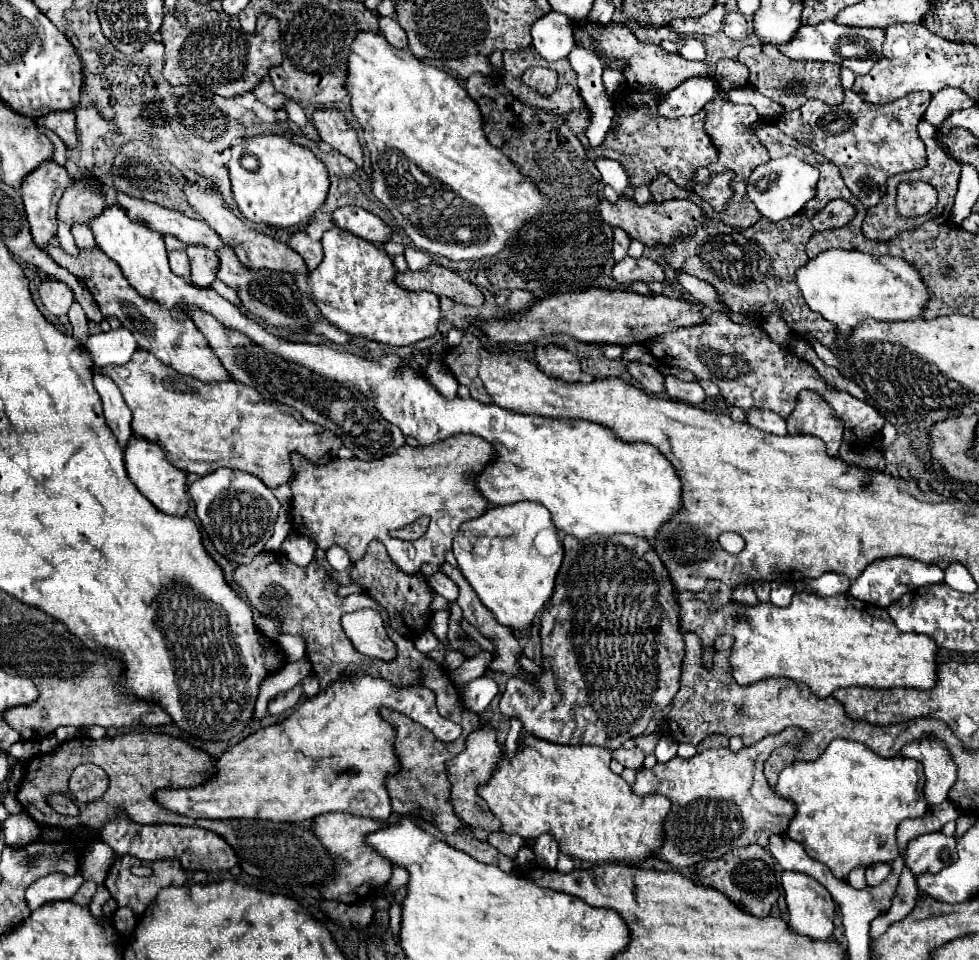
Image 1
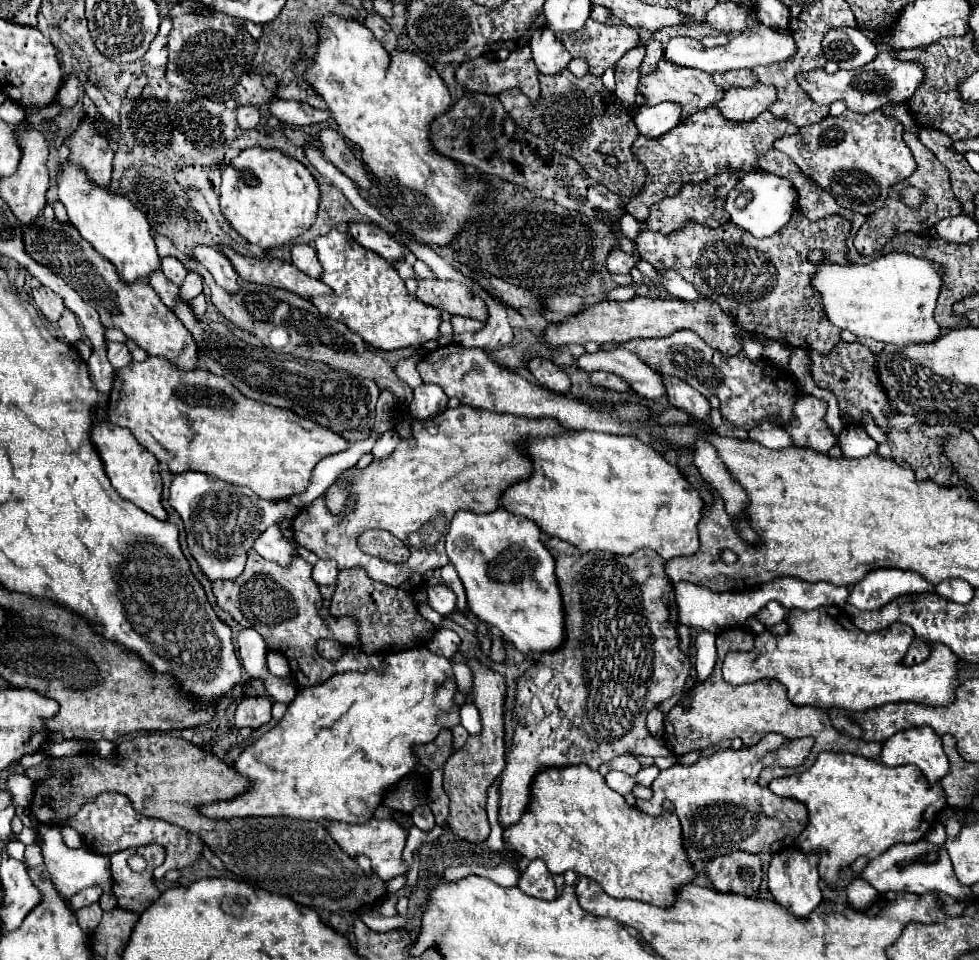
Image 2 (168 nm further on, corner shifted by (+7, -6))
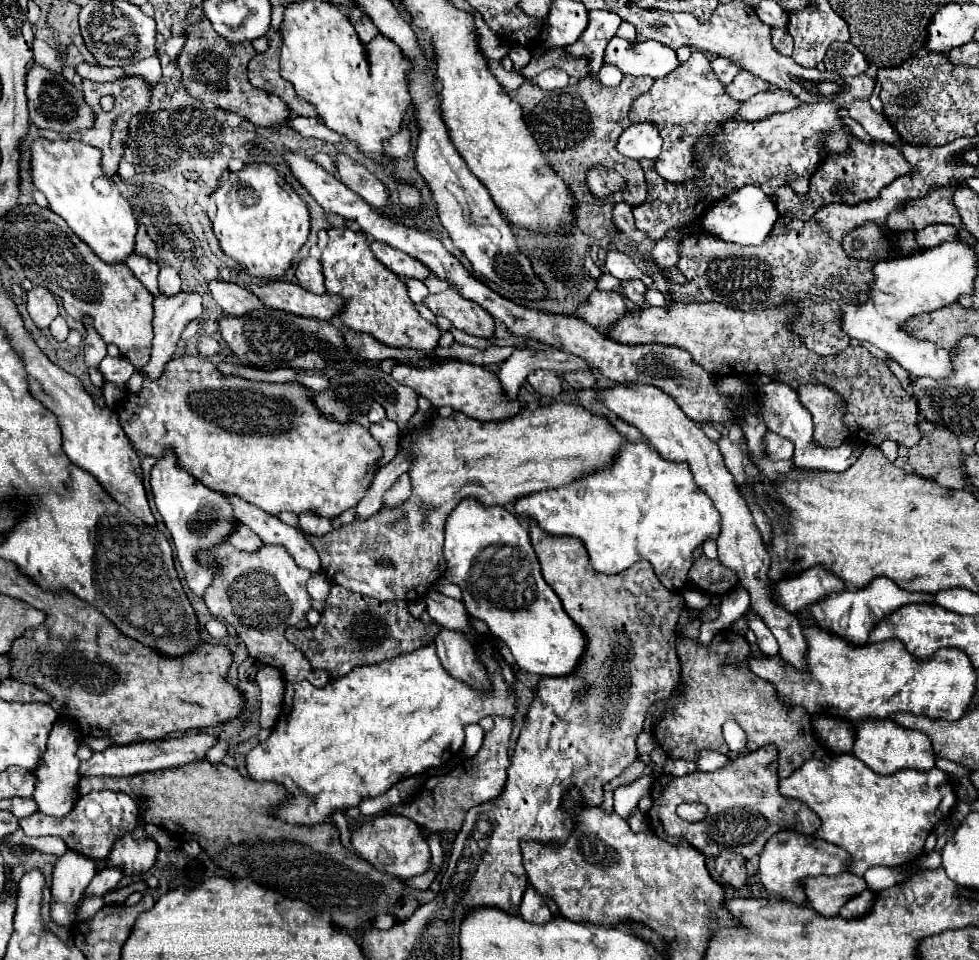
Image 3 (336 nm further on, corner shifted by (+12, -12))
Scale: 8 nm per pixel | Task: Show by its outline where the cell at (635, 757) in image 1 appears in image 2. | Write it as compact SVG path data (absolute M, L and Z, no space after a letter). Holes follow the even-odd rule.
M625 754L625 756L621 756L621 758L615 758L613 762L605 762L605 764L599 768L599 774L601 774L601 776L607 776L607 772L611 772L611 770L621 770L621 772L625 772L625 774L637 774L637 772L641 770L641 764L639 764L639 760L637 760L635 756Z

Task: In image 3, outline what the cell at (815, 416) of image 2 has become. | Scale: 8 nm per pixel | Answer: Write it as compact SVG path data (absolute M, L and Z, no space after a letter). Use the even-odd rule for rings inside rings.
M806 384L798 388L800 402L810 410L814 422L814 444L838 446L848 438L848 428L842 422L844 400L822 384Z

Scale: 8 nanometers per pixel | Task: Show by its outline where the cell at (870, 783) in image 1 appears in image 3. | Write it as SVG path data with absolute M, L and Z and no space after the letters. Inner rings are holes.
M836 754L822 760L808 760L798 770L794 770L788 778L780 780L778 790L786 798L798 798L820 816L822 824L814 836L818 840L826 840L844 848L850 854L850 864L846 866L848 872L860 874L860 876L874 864L896 866L920 856L924 852L926 836L932 832L934 824L947 819L949 817L947 815L952 812L956 804L956 792L948 776L940 768L932 768L930 772L900 770L890 776L880 776L872 772L854 754Z

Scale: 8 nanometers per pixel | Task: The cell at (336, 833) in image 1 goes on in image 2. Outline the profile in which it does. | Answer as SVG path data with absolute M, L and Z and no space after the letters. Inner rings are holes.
M371 818L365 824L343 824L343 822L331 822L329 834L333 834L333 840L347 852L347 854L365 854L371 858L371 868L389 882L391 878L399 874L407 874L409 868L403 862L403 848L407 844L407 832L397 820L377 820Z

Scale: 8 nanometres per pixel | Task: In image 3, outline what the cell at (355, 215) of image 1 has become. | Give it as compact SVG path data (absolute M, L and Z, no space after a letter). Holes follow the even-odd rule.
M370 242L370 250L374 252L374 256L394 274L404 276L404 278L418 278L424 280L430 276L428 268L424 268L424 264L420 264L418 260L414 260L412 256L384 244L384 242Z

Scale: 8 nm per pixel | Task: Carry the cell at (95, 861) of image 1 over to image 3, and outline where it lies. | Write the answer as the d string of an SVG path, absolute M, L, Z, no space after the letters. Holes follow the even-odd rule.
M72 850L62 854L52 868L52 918L60 926L71 927L84 888L98 874L94 860Z

